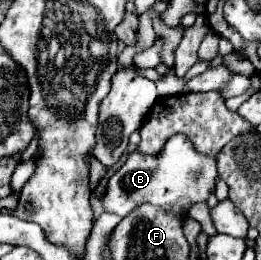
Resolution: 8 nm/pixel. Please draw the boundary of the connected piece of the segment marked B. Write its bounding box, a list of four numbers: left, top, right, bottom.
[102,133,216,221]

